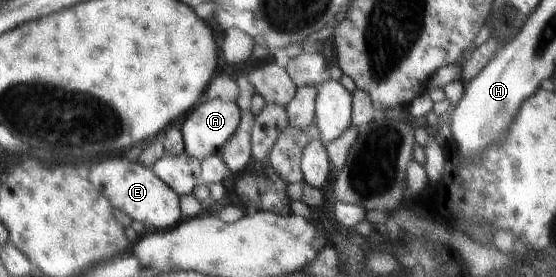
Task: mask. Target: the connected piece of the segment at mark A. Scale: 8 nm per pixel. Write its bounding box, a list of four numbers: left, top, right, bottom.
[181,98,243,160]

